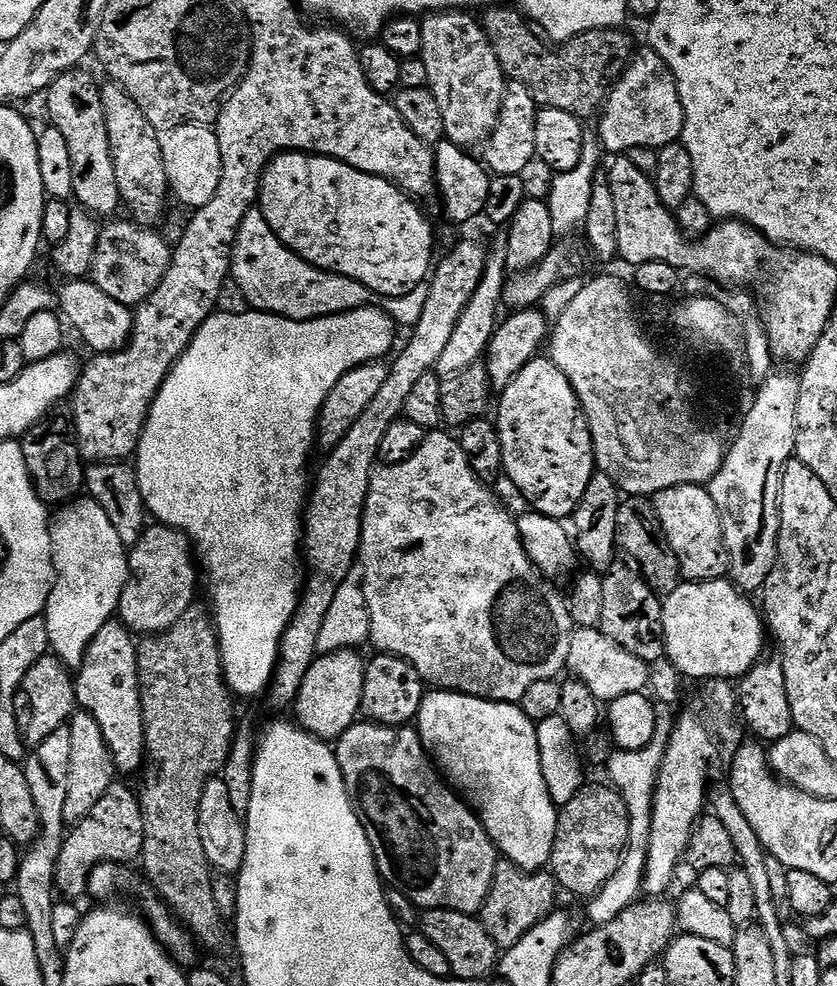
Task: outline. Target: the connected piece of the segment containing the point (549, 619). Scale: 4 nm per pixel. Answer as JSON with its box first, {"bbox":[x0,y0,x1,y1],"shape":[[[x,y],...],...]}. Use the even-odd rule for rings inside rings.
{"bbox":[358,430,574,705],"shape":[[[432,430],[432,431],[429,431],[429,432],[428,432],[428,433],[427,433],[427,435],[425,435],[425,437],[424,437],[424,441],[423,441],[423,442],[422,442],[422,446],[418,446],[418,450],[414,450],[414,454],[410,454],[410,458],[406,458],[406,462],[398,462],[398,463],[397,463],[397,464],[385,464],[385,465],[383,465],[383,466],[380,466],[380,467],[377,467],[377,469],[376,469],[376,471],[375,471],[375,472],[373,472],[373,473],[372,473],[372,477],[371,477],[371,478],[370,478],[370,490],[369,490],[369,491],[368,491],[368,493],[367,493],[367,494],[366,494],[366,510],[365,510],[365,511],[364,511],[364,517],[363,517],[363,518],[362,518],[362,538],[361,538],[361,539],[360,539],[360,555],[359,555],[359,557],[358,557],[358,568],[359,568],[359,571],[360,571],[360,572],[361,572],[361,573],[362,573],[362,583],[363,583],[363,585],[364,585],[364,597],[365,597],[365,598],[366,598],[366,606],[367,606],[367,607],[368,607],[368,613],[369,613],[369,614],[370,614],[370,644],[371,644],[371,647],[373,647],[373,646],[374,646],[374,647],[376,647],[376,649],[375,649],[375,651],[376,651],[376,652],[377,652],[377,653],[380,653],[380,654],[387,654],[387,655],[389,655],[389,656],[397,656],[397,657],[398,657],[398,658],[402,658],[402,659],[403,659],[403,660],[405,660],[405,661],[406,661],[406,662],[410,662],[410,663],[411,663],[411,664],[412,664],[412,665],[413,665],[413,666],[414,666],[414,670],[418,670],[418,674],[419,674],[419,675],[420,675],[420,677],[422,677],[422,678],[423,678],[423,680],[424,680],[424,683],[425,683],[425,685],[428,685],[428,686],[431,686],[431,687],[432,687],[432,688],[433,688],[433,689],[436,689],[436,690],[443,690],[443,691],[445,691],[445,692],[461,692],[461,694],[462,694],[462,695],[464,695],[464,696],[473,696],[473,697],[474,697],[474,698],[482,698],[482,699],[483,699],[483,700],[492,700],[492,701],[493,701],[493,702],[495,702],[495,704],[515,704],[515,705],[519,705],[519,702],[520,702],[520,699],[521,699],[521,698],[522,698],[522,694],[526,694],[526,690],[530,690],[530,686],[531,686],[531,685],[532,685],[532,684],[533,684],[533,683],[534,683],[534,682],[546,682],[546,681],[547,681],[547,680],[555,680],[555,679],[557,679],[557,677],[559,677],[559,676],[560,676],[560,675],[561,675],[561,674],[560,674],[560,673],[559,673],[559,672],[560,672],[560,671],[562,671],[562,670],[563,670],[563,671],[565,671],[565,669],[567,669],[567,668],[568,668],[568,658],[569,658],[569,656],[570,656],[570,642],[571,642],[571,641],[572,641],[572,633],[573,633],[573,631],[574,631],[574,625],[573,625],[573,622],[572,622],[572,619],[571,619],[571,618],[570,618],[570,610],[569,610],[569,609],[568,609],[568,601],[567,601],[567,599],[566,599],[566,596],[565,596],[565,593],[564,593],[564,592],[563,592],[563,591],[562,591],[562,592],[561,592],[561,593],[560,593],[560,592],[559,592],[559,590],[558,590],[558,589],[556,589],[556,588],[555,588],[555,586],[557,586],[557,585],[556,585],[556,584],[555,584],[555,583],[553,583],[553,581],[552,581],[552,580],[551,580],[551,579],[549,579],[549,578],[548,578],[548,577],[547,577],[547,576],[545,576],[545,574],[544,574],[544,572],[543,572],[543,570],[542,570],[542,569],[540,569],[540,568],[538,568],[538,567],[537,567],[537,566],[536,566],[536,564],[535,564],[535,563],[534,563],[534,562],[533,562],[533,561],[532,561],[532,560],[531,560],[531,559],[530,559],[530,558],[529,558],[529,557],[528,557],[528,554],[527,554],[527,552],[526,552],[526,550],[525,550],[525,549],[524,549],[524,546],[523,546],[523,538],[521,538],[521,536],[520,536],[520,532],[519,532],[519,526],[518,526],[518,524],[517,524],[517,517],[516,517],[516,516],[515,516],[515,515],[513,515],[513,514],[512,514],[512,516],[511,516],[511,514],[510,514],[510,513],[508,513],[508,512],[507,512],[507,510],[506,510],[506,509],[504,509],[504,508],[503,508],[503,506],[502,506],[502,505],[500,505],[500,500],[499,500],[499,498],[498,498],[498,497],[496,497],[496,496],[495,496],[495,494],[494,494],[494,493],[492,493],[492,492],[491,492],[491,490],[490,490],[490,489],[488,489],[488,488],[491,488],[491,487],[489,487],[489,485],[488,485],[488,484],[487,484],[487,483],[485,483],[485,481],[483,481],[483,480],[480,480],[480,479],[478,479],[478,477],[476,477],[476,475],[475,475],[475,474],[474,474],[474,470],[473,470],[473,469],[472,469],[472,467],[471,467],[471,466],[470,466],[470,462],[469,462],[469,461],[468,461],[468,455],[467,455],[467,454],[465,454],[465,452],[464,452],[464,451],[463,451],[463,450],[462,450],[462,446],[461,446],[461,445],[460,445],[460,441],[459,441],[459,439],[457,439],[457,437],[456,437],[456,436],[455,436],[455,435],[453,435],[453,433],[452,433],[452,432],[451,432],[451,431],[448,431],[448,430]]]}

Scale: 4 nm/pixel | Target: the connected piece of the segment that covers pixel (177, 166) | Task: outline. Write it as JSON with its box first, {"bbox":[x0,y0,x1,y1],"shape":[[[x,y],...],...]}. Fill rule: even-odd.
{"bbox":[160,124,222,210],"shape":[[[183,124],[160,137],[162,162],[166,166],[166,178],[171,193],[195,210],[206,206],[222,182],[222,149],[218,146],[215,131],[207,124]]]}

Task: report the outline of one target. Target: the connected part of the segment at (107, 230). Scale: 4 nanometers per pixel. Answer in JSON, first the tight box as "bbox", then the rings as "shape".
{"bbox":[90,222,173,309],"shape":[[[108,222],[100,229],[100,238],[98,240],[98,250],[94,250],[94,262],[92,263],[92,270],[90,273],[90,279],[92,283],[98,286],[98,290],[102,290],[102,294],[106,294],[109,298],[114,298],[114,302],[122,302],[130,309],[135,309],[136,305],[141,304],[146,298],[150,298],[150,294],[154,294],[154,290],[158,290],[158,286],[164,278],[166,278],[166,272],[172,261],[173,245],[167,244],[162,237],[159,236],[159,231],[150,228],[141,228],[139,224],[135,222],[127,222],[128,224],[112,224],[116,222]]]}

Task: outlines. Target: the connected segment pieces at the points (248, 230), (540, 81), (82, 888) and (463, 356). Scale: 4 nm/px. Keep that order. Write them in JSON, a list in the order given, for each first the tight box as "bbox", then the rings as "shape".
[{"bbox":[231,207,374,320],"shape":[[[259,207],[251,208],[242,218],[236,245],[232,248],[231,279],[236,280],[249,309],[269,312],[291,320],[317,320],[350,310],[367,308],[373,303],[374,294],[362,282],[346,278],[342,274],[315,268],[294,250],[280,241],[278,234],[270,230],[270,222],[261,214]]]},{"bbox":[482,6,634,118],"shape":[[[493,6],[482,16],[484,33],[494,46],[494,54],[498,54],[505,77],[522,82],[522,86],[529,88],[541,108],[566,110],[566,114],[581,118],[595,117],[632,61],[634,47],[631,38],[624,33],[626,31],[620,28],[594,29],[553,46],[541,39],[530,27],[529,21],[513,8]]]},{"bbox":[55,780,145,902],"shape":[[[114,780],[110,787],[107,788],[106,794],[102,796],[98,800],[98,803],[92,810],[90,810],[89,814],[87,814],[86,818],[81,821],[77,821],[73,825],[74,830],[72,829],[67,833],[65,837],[64,844],[62,846],[62,850],[59,851],[58,862],[55,866],[55,885],[57,889],[57,893],[68,899],[69,901],[76,902],[79,901],[78,898],[84,898],[87,895],[88,890],[88,882],[89,882],[89,874],[97,867],[99,864],[104,863],[123,863],[123,864],[130,864],[133,863],[132,860],[136,859],[136,861],[143,855],[144,846],[145,846],[145,816],[142,814],[141,804],[139,795],[133,790],[126,786],[124,783],[120,782],[120,780]]]},{"bbox":[434,246,509,381],"shape":[[[497,246],[488,252],[488,261],[482,274],[482,282],[478,282],[478,290],[474,290],[474,298],[466,310],[462,310],[462,318],[458,318],[458,326],[454,326],[454,334],[450,343],[446,345],[444,353],[438,358],[434,369],[441,381],[454,378],[456,375],[466,371],[468,367],[481,363],[485,359],[490,338],[496,333],[496,326],[502,316],[502,305],[504,302],[504,287],[509,278],[508,255],[503,247]]]}]

